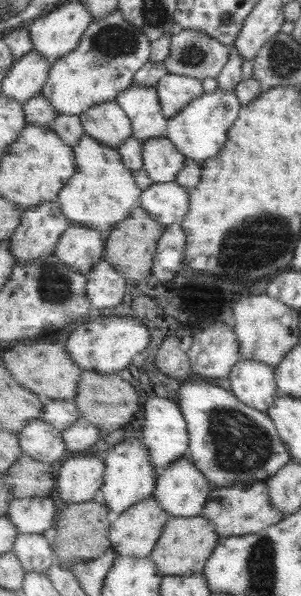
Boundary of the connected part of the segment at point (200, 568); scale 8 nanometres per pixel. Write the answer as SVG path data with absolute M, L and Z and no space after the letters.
M170 516L151 555L151 559L165 576L201 573L205 571L208 559L218 546L220 535L216 525L205 516L175 517Z

